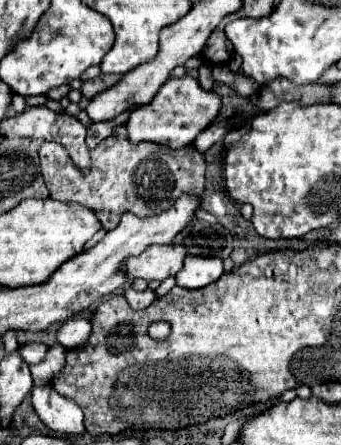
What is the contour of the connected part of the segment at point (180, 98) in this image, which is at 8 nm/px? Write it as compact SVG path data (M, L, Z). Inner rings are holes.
M187 74L183 78L169 78L149 104L139 106L131 112L131 118L127 122L129 140L149 140L155 144L165 144L169 148L183 148L189 146L217 118L219 110L221 96L213 90L203 90L199 80L195 80L193 76Z

